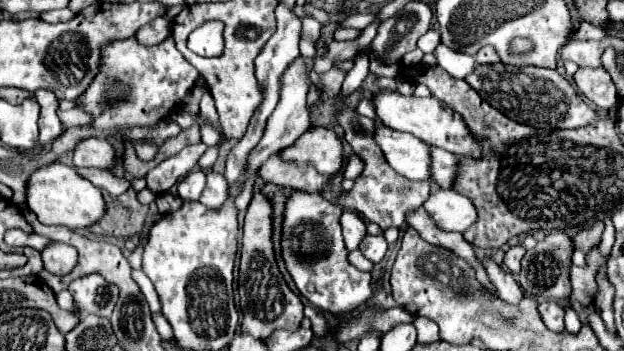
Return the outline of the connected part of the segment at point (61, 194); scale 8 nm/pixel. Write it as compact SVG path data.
M50 163L38 169L28 181L28 207L38 215L38 219L46 225L62 225L72 231L88 229L96 221L100 221L106 213L106 203L102 191L94 187L88 179L84 179L74 167L64 163Z

